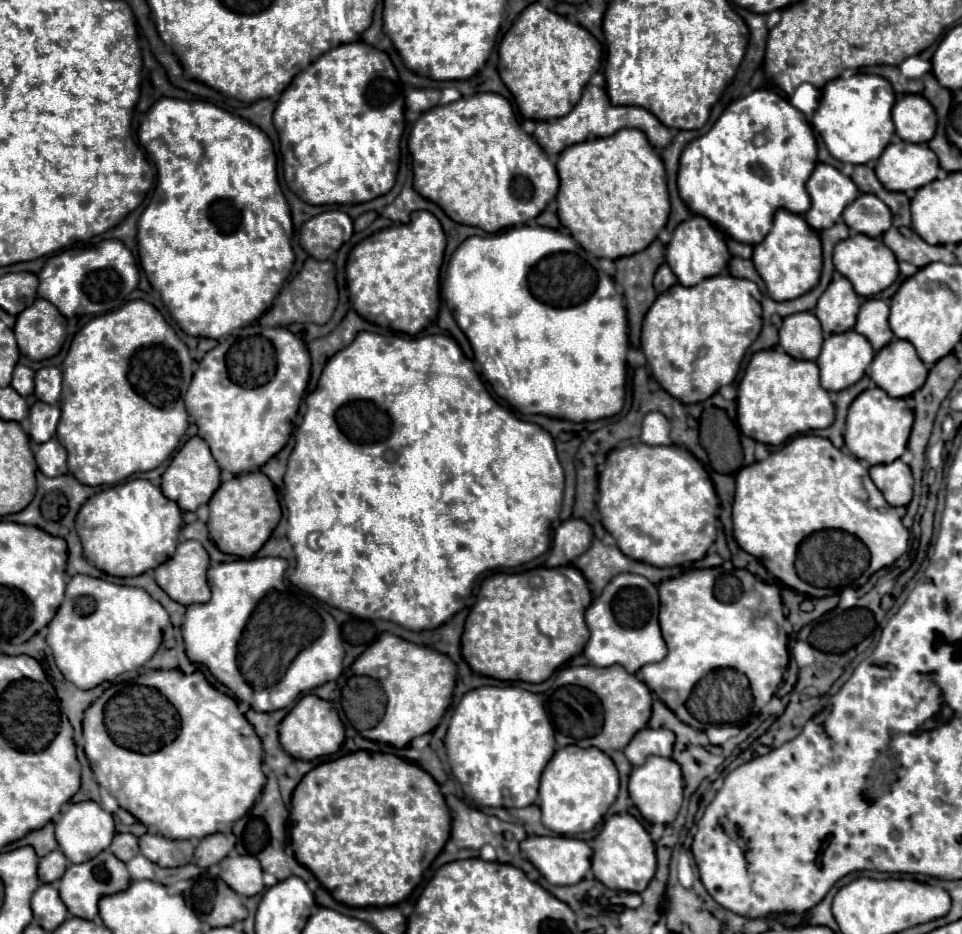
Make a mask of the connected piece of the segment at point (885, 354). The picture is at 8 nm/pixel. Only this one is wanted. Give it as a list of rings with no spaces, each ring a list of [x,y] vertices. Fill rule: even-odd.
[[[893,339],[885,349],[877,351],[869,377],[877,387],[885,389],[887,395],[909,397],[925,383],[927,367],[909,341]]]

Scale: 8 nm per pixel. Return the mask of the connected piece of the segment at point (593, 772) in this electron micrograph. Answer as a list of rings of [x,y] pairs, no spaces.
[[[567,745],[555,751],[541,775],[539,807],[543,825],[557,835],[575,835],[591,831],[605,815],[619,793],[619,771],[609,755],[599,749]]]

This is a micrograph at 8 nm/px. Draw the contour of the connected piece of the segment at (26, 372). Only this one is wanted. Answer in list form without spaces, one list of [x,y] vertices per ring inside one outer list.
[[[17,365],[15,371],[13,371],[13,381],[11,381],[11,387],[17,389],[17,393],[21,393],[21,397],[29,397],[35,389],[33,385],[33,369],[25,367],[25,365]]]

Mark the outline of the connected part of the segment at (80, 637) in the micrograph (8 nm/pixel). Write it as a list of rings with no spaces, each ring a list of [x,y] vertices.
[[[75,575],[65,587],[61,609],[49,623],[47,645],[67,681],[79,689],[93,689],[149,661],[161,645],[161,633],[167,623],[167,611],[145,589]]]

